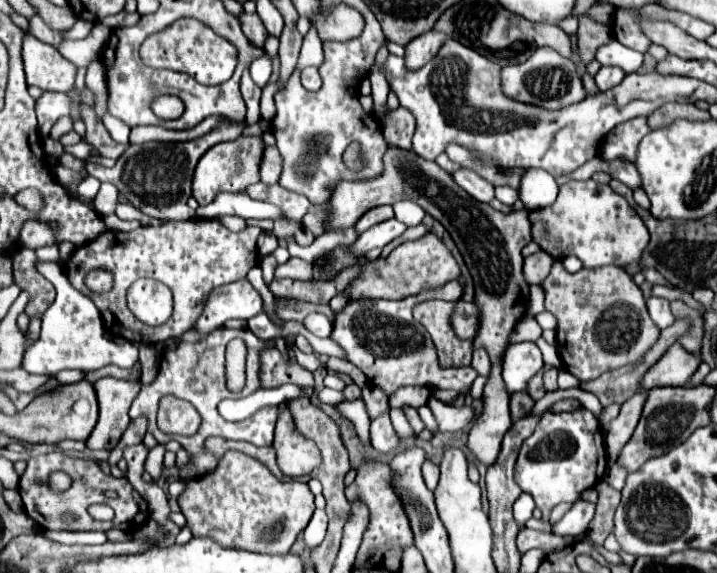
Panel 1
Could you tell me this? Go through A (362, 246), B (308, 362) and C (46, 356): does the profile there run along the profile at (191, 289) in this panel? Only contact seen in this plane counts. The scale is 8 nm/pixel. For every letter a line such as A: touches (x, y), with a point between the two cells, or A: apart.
A: apart
B: apart
C: touches (90, 298)

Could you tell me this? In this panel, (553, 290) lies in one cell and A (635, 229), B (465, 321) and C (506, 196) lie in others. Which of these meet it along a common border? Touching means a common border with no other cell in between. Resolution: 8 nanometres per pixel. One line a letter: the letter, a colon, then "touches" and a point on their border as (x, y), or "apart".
A: touches (604, 265)
B: apart
C: apart

